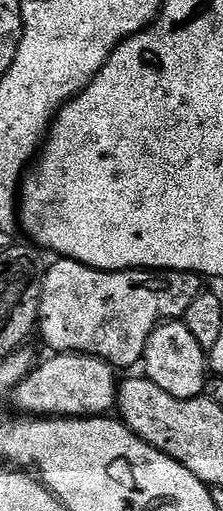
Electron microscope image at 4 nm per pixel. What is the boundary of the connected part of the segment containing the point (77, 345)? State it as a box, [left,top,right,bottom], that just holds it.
[37,258,204,368]

